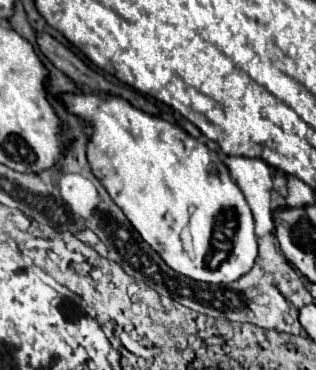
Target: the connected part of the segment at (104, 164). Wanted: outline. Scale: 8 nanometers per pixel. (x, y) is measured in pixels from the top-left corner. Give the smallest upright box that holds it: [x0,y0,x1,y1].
[63,92,257,284]

